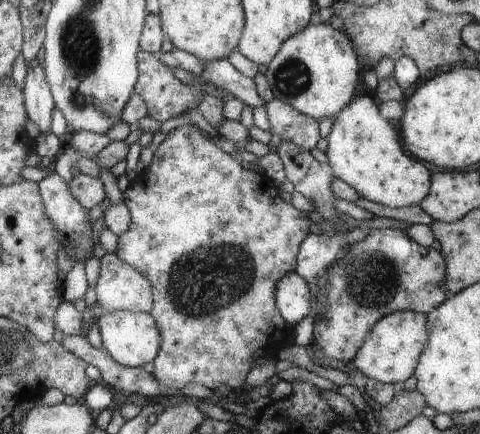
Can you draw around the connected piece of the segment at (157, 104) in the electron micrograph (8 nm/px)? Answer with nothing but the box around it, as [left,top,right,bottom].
[135,51,203,122]

